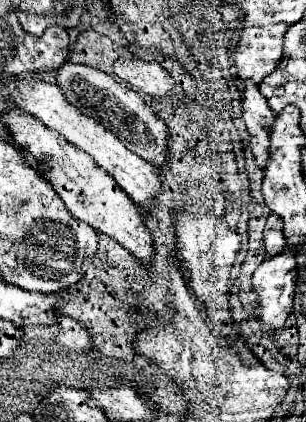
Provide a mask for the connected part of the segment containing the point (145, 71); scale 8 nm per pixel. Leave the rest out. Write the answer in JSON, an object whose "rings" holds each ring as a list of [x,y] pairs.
{"rings":[[[132,53],[122,55],[114,63],[114,73],[134,89],[150,95],[152,99],[166,97],[174,85],[172,77],[158,61],[144,61],[134,57]]]}

